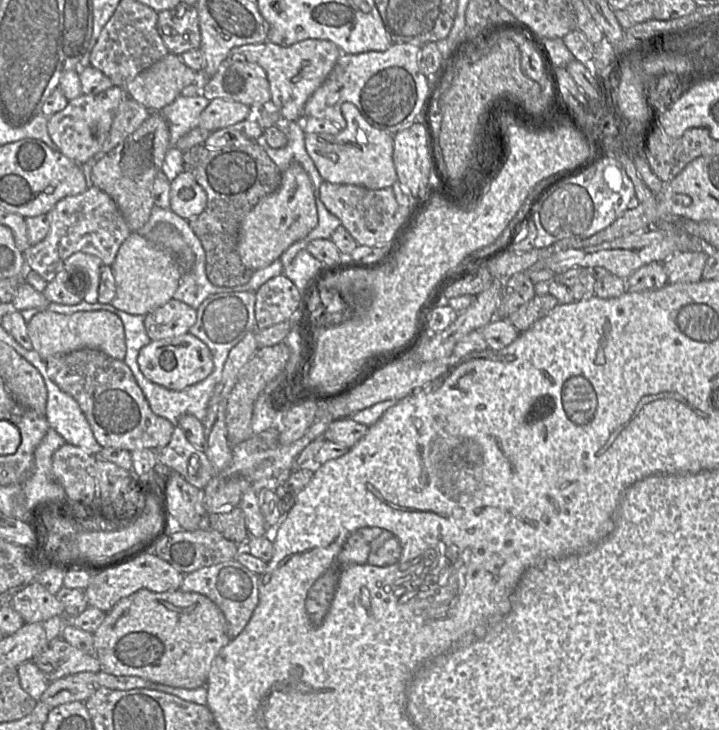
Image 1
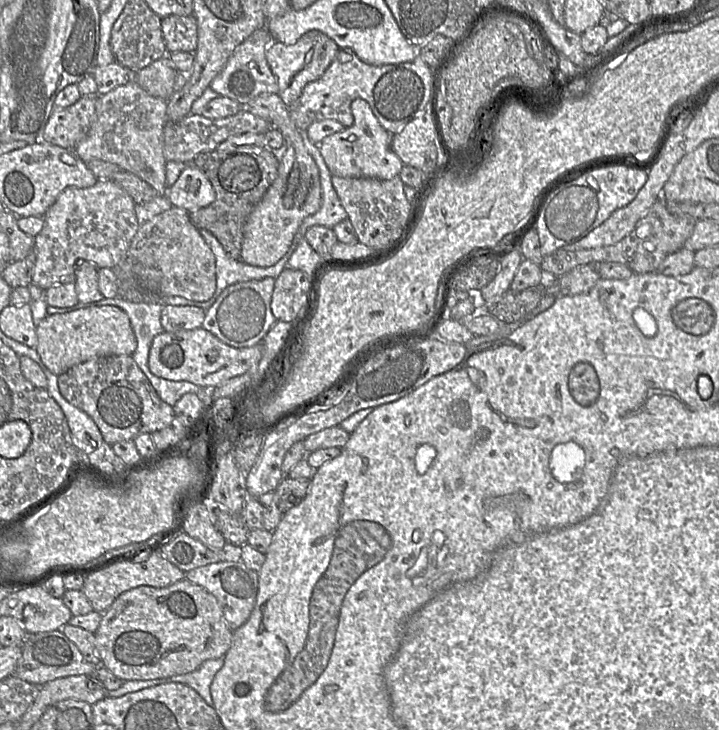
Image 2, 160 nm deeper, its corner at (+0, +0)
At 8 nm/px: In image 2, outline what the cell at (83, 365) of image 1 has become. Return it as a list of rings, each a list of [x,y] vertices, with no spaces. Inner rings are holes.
[[[104,356],[75,365],[58,376],[58,387],[61,395],[68,402],[93,419],[103,440],[110,445],[134,440],[141,434],[152,434],[167,427],[175,418],[174,408],[161,400],[132,356]]]

